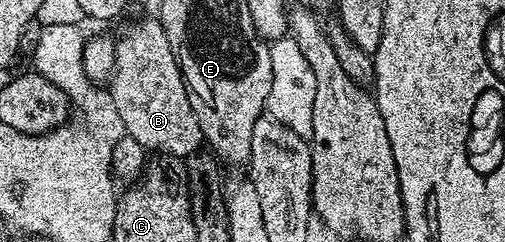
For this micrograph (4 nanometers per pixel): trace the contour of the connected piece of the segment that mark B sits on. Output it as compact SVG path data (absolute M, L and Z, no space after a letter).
M151 17L143 23L136 24L134 31L127 33L126 39L118 39L115 42L114 51L114 70L108 83L108 90L116 105L116 113L120 113L120 121L124 121L126 134L134 137L150 153L162 151L158 153L165 153L170 157L193 155L203 146L202 130L190 104L191 94L186 80L183 79L180 65L172 53L172 45L168 45L166 30L162 28L161 22Z

